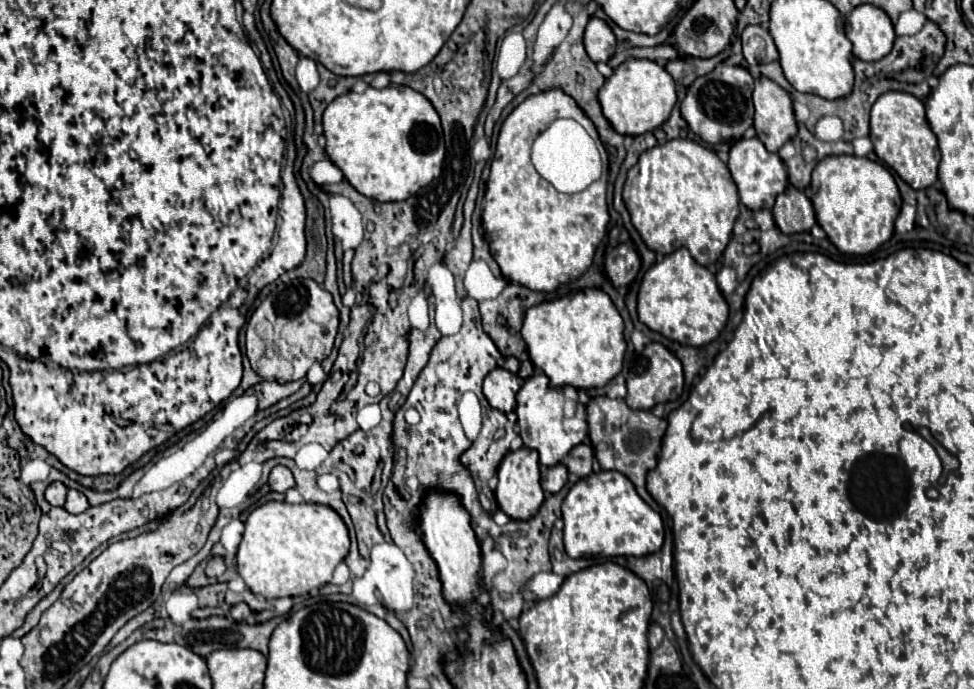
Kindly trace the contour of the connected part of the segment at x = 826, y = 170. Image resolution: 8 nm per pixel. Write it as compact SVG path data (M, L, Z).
M827 156L813 170L813 206L819 226L845 254L869 254L893 234L893 222L901 208L901 194L891 172L869 158Z

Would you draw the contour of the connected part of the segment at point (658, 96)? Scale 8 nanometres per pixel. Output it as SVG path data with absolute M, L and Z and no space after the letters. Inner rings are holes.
M627 58L619 68L615 68L613 76L605 80L603 88L599 90L599 102L605 118L619 134L639 136L659 128L669 118L677 102L675 82L671 74L653 60Z

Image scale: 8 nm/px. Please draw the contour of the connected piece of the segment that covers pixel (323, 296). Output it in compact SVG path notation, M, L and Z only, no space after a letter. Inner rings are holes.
M301 280L295 284L283 284L277 282L277 286L269 292L269 296L259 304L259 308L253 312L249 324L247 324L247 358L251 362L251 368L265 380L275 380L279 384L287 384L293 380L305 378L307 370L323 362L331 350L333 350L333 340L339 328L339 310L333 304L333 296L321 288L315 280Z

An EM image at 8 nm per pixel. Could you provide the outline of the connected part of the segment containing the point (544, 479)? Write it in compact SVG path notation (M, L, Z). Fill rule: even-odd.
M555 464L555 466L549 466L543 470L543 476L541 476L541 486L543 490L547 492L559 492L565 484L567 484L567 468L565 464Z

